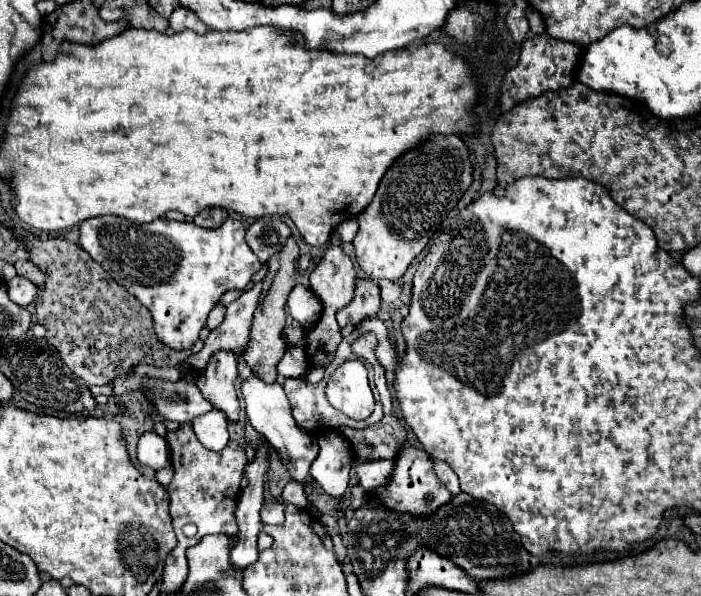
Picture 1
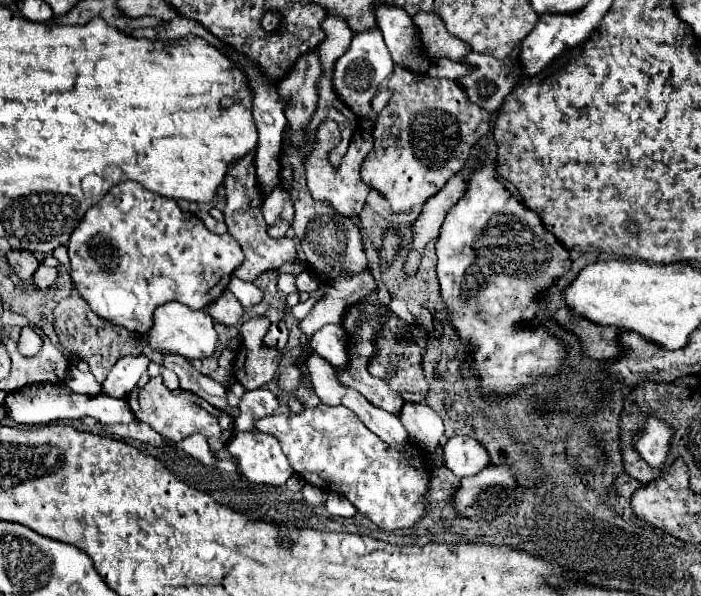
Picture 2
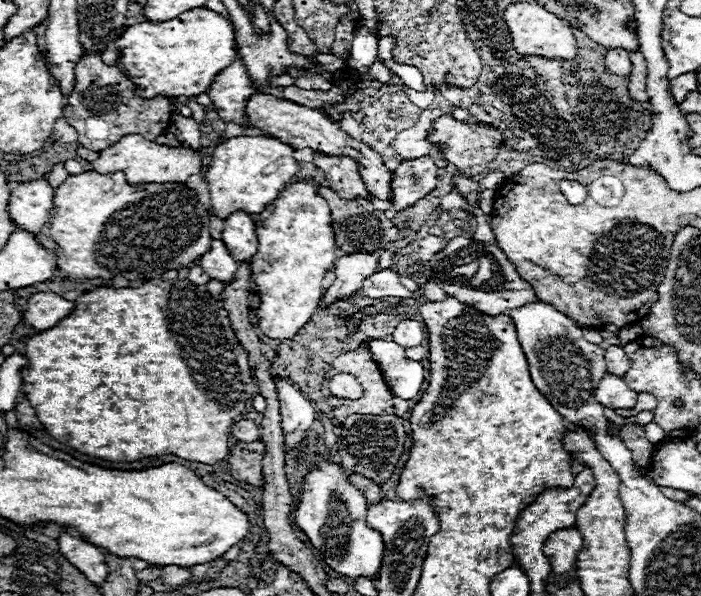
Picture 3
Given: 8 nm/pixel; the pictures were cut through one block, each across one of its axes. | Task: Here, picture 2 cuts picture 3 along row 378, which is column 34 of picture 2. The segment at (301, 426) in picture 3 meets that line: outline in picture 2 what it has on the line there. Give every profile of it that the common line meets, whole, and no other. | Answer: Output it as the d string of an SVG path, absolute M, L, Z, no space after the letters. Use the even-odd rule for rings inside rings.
M40 266L40 268L36 270L36 276L34 276L34 288L38 288L38 290L48 290L48 288L54 284L56 276L58 276L58 270L56 270L56 268Z

